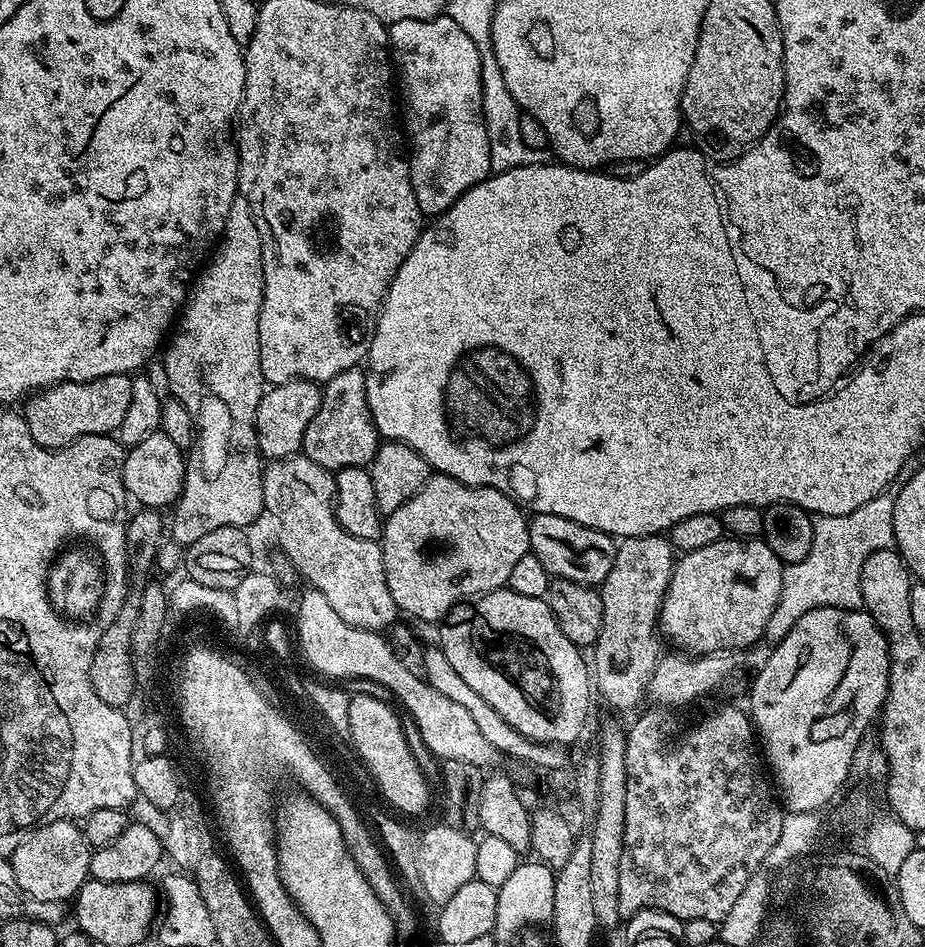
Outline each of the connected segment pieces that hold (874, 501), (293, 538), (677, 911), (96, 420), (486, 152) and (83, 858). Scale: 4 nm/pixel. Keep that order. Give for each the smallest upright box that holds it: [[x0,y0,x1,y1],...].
[[763,490,896,645],[264,454,398,632],[618,704,785,925],[22,375,132,450],[388,14,492,218],[10,820,93,902]]

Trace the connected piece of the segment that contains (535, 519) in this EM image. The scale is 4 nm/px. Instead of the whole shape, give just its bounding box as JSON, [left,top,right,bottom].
[528,513,617,586]

